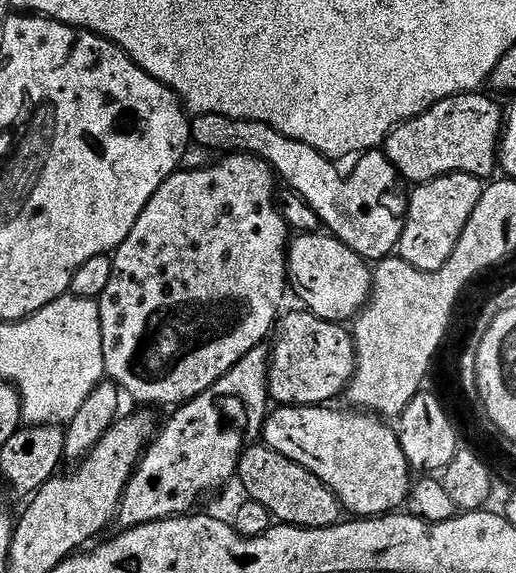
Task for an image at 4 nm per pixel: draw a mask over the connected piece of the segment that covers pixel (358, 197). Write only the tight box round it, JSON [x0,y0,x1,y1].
[191,114,406,262]

